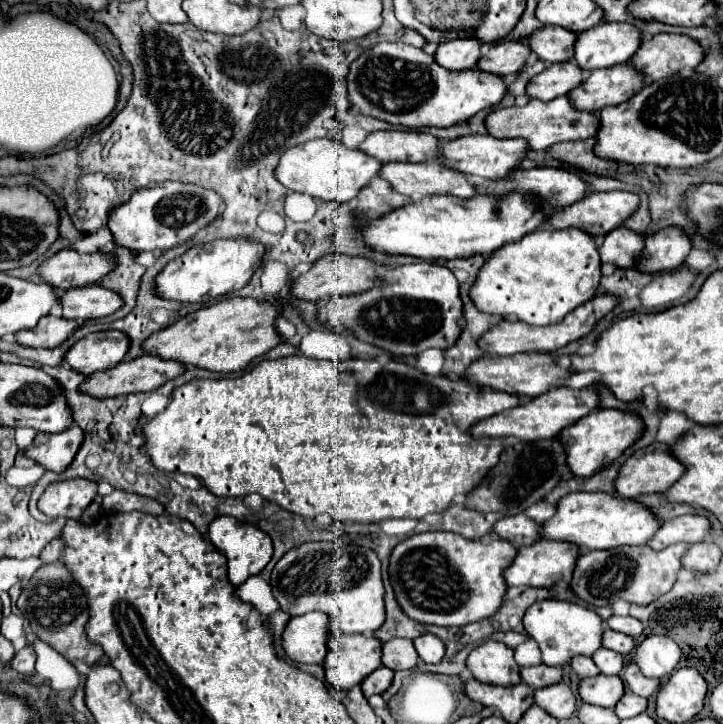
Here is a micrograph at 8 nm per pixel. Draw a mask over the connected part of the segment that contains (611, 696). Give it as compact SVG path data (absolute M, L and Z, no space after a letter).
M598 674L592 678L582 678L578 686L578 694L586 704L600 708L614 708L624 694L624 684L618 676Z

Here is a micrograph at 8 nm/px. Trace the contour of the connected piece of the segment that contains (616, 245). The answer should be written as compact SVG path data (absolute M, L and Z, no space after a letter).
M620 226L602 238L598 252L604 264L632 268L632 262L640 258L640 246L644 246L644 236Z

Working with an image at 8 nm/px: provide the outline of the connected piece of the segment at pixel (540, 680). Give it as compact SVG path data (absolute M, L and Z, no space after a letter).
M536 664L536 666L528 666L528 668L520 668L520 678L532 690L538 690L538 688L546 688L546 686L558 684L560 678L562 678L562 668Z

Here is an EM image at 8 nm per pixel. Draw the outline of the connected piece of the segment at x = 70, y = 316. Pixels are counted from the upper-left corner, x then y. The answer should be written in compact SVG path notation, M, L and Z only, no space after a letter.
M84 286L66 290L60 298L60 316L66 320L96 320L110 316L122 306L122 298L116 292L108 292L102 286Z

